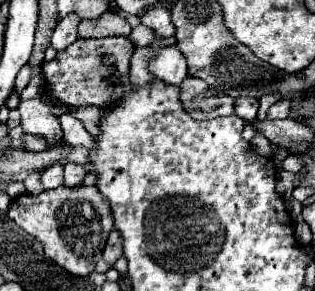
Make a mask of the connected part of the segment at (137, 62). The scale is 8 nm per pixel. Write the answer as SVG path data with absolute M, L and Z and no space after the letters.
M135 48L133 58L131 58L131 82L139 84L147 84L149 78L153 78L147 70L147 56L149 56L149 48Z

